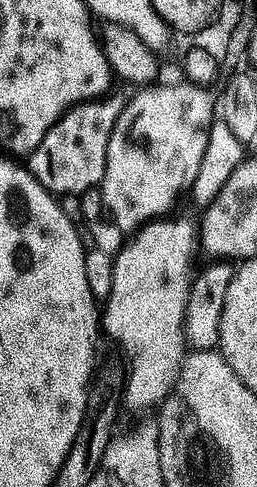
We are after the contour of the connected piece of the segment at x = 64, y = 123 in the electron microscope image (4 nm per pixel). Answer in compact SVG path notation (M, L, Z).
M115 95L70 108L55 123L53 130L45 134L45 142L41 142L41 146L37 146L35 153L29 157L29 171L48 192L59 198L79 198L83 192L102 185L109 158L109 138L113 138L113 130L127 105L124 97Z

